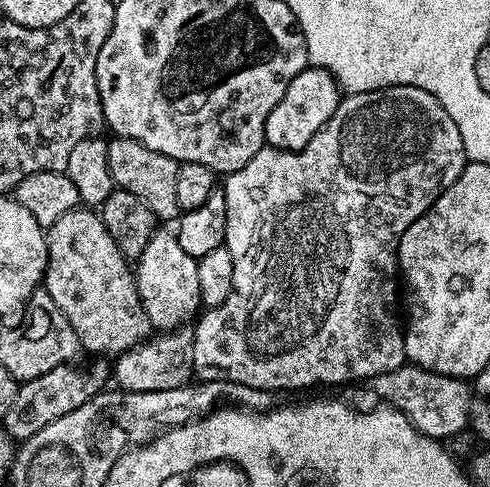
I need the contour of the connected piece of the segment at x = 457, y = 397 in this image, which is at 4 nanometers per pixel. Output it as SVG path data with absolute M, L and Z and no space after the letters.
M406 362L400 368L371 377L371 384L373 394L380 399L377 401L397 408L417 432L431 440L447 442L469 427L474 411L474 392L467 379L438 374Z

